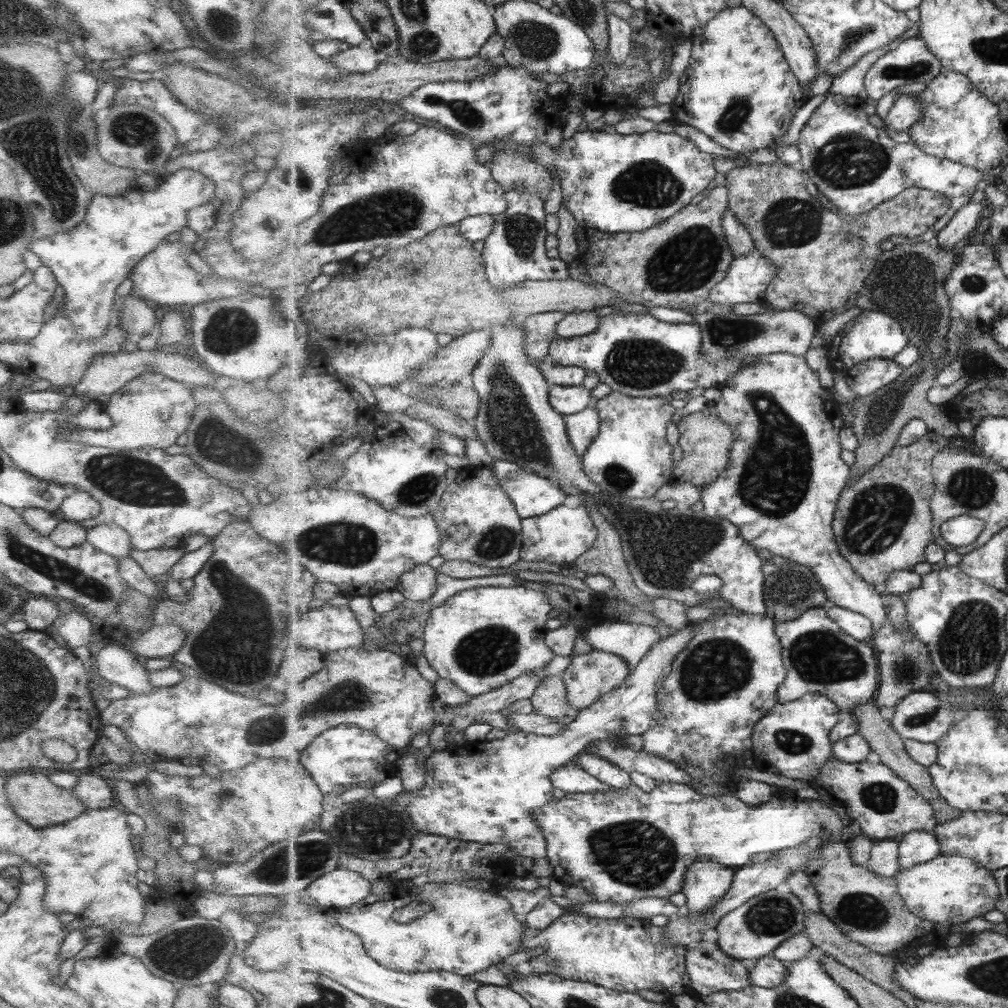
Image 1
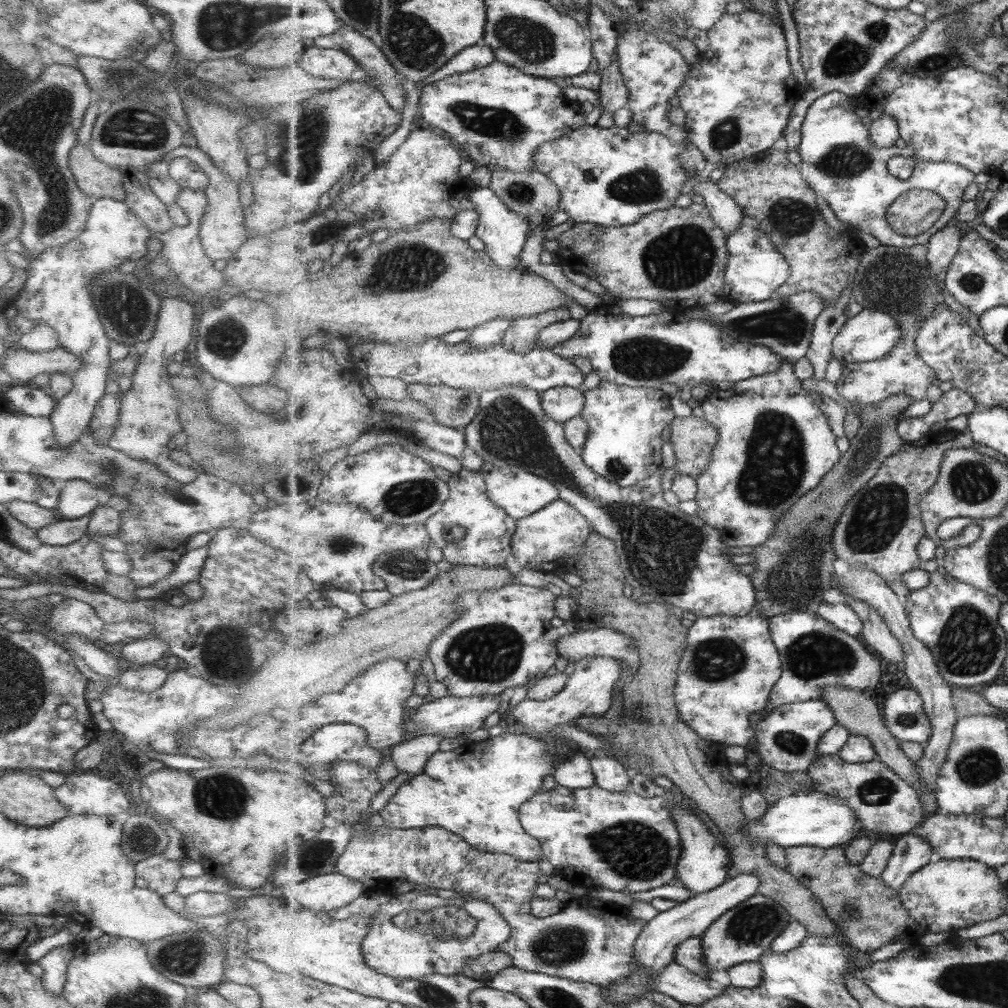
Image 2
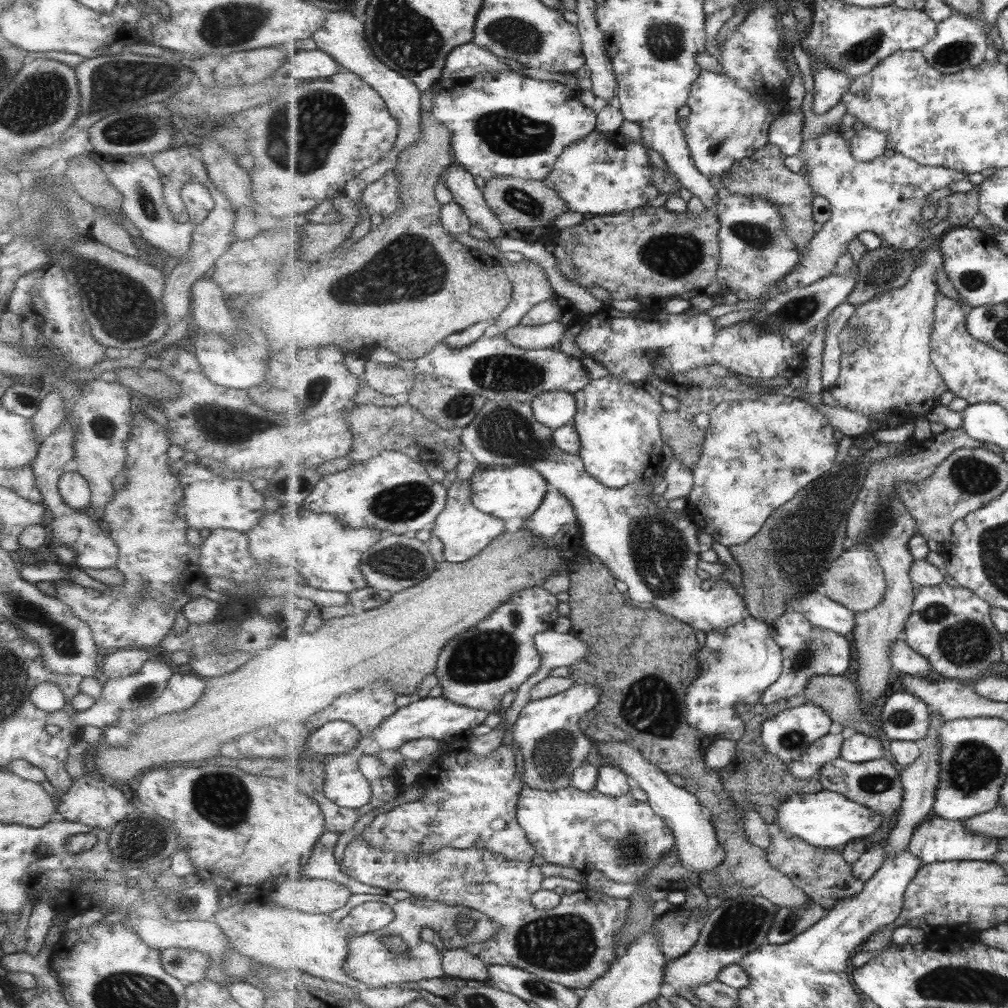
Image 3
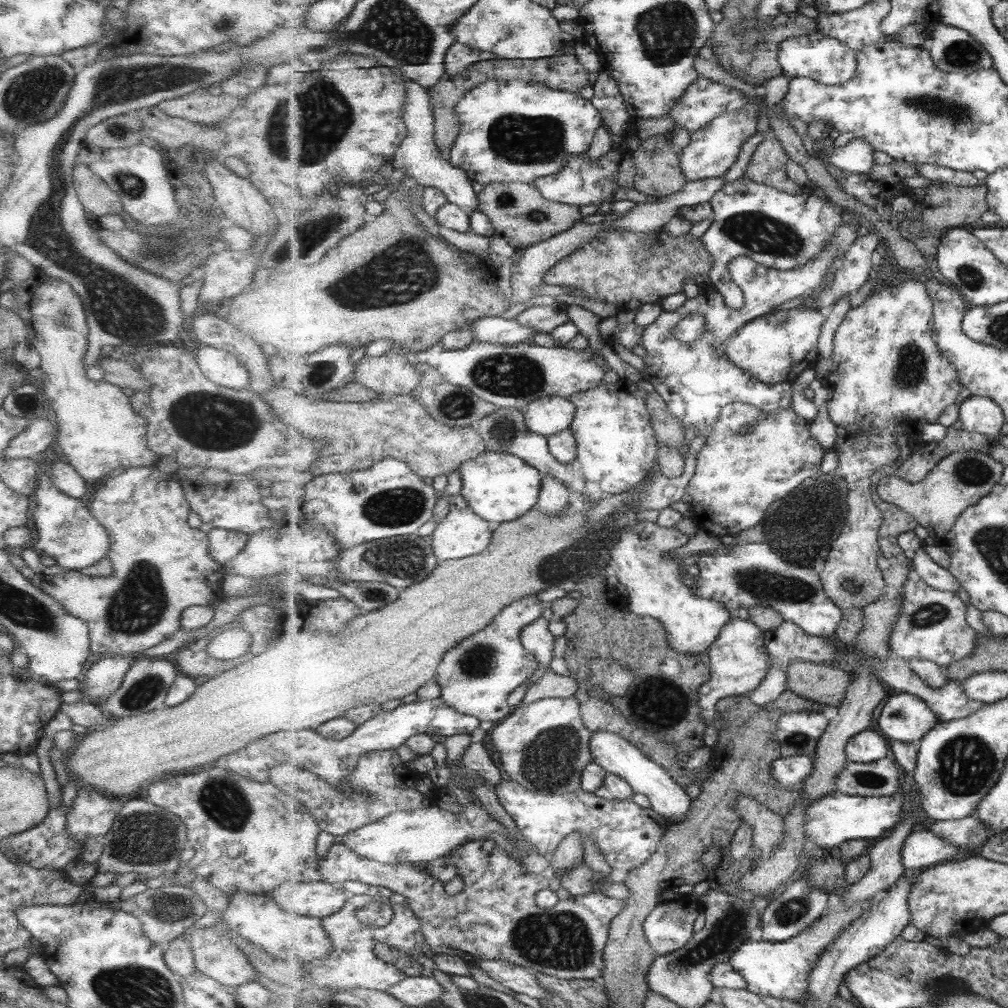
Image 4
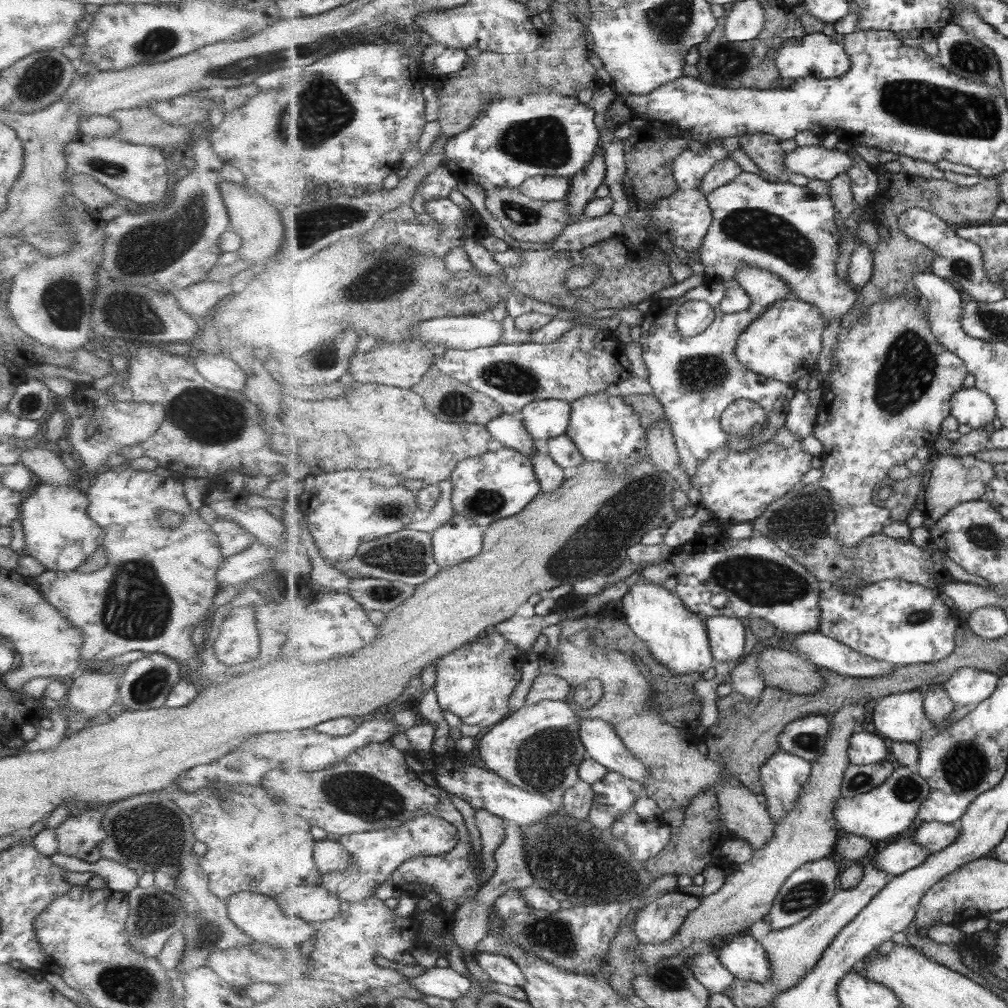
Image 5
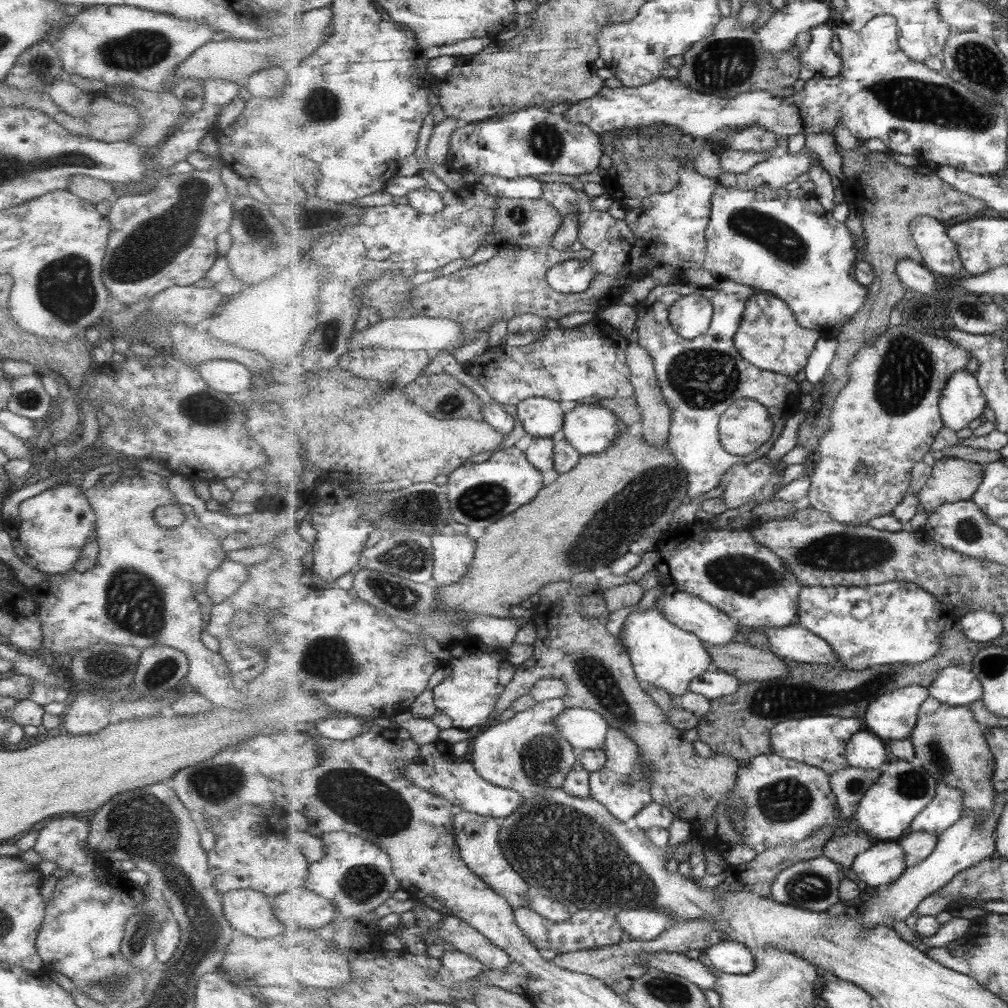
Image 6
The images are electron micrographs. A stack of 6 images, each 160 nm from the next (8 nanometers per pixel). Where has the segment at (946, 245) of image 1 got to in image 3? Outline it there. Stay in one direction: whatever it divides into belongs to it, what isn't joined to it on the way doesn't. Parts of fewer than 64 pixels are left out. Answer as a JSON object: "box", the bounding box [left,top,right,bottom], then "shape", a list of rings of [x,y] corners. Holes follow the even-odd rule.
{"box":[827,246,948,422],"shape":[[[939,246],[936,250],[930,250],[926,252],[924,255],[923,264],[917,267],[917,270],[912,272],[912,278],[909,279],[906,285],[903,285],[901,288],[897,290],[890,290],[889,292],[884,292],[883,294],[878,294],[876,297],[873,297],[869,302],[865,304],[858,305],[855,314],[852,314],[850,318],[850,324],[855,328],[864,328],[866,330],[866,343],[861,346],[860,349],[854,350],[853,352],[844,352],[841,357],[841,374],[837,379],[837,382],[834,386],[830,386],[827,390],[831,393],[831,395],[838,401],[838,406],[847,408],[849,410],[860,412],[863,416],[868,416],[871,419],[875,419],[875,416],[882,413],[888,413],[889,411],[893,411],[894,408],[898,408],[898,411],[903,414],[903,422],[909,422],[910,420],[917,420],[917,418],[921,418],[921,416],[927,416],[935,406],[937,406],[940,402],[941,396],[947,392],[948,384],[945,382],[944,376],[941,374],[940,369],[936,367],[936,364],[932,359],[932,332],[934,324],[936,323],[936,298],[939,295],[940,288],[937,284],[936,272],[938,268],[942,268],[943,264],[945,264],[945,258],[943,257],[943,249]]]}

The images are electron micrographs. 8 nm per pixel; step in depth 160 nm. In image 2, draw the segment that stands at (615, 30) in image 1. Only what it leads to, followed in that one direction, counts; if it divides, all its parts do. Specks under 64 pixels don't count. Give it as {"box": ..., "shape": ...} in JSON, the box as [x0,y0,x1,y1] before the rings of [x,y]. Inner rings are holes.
{"box":[597,54,629,127],"shape":[[[614,54],[613,64],[599,73],[601,75],[599,99],[605,112],[600,116],[597,125],[616,127],[613,114],[627,108],[629,102],[629,87],[622,77],[623,73],[618,65],[618,56]]]}

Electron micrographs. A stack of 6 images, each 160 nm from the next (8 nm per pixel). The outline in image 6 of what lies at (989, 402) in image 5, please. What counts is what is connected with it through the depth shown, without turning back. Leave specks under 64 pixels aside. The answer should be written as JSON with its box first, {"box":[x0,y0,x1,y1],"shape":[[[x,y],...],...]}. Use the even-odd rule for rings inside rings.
{"box":[940,371,988,433],"shape":[[[957,371],[941,396],[940,411],[944,426],[956,433],[967,428],[973,420],[983,419],[988,398],[981,390],[976,375],[971,371]]]}

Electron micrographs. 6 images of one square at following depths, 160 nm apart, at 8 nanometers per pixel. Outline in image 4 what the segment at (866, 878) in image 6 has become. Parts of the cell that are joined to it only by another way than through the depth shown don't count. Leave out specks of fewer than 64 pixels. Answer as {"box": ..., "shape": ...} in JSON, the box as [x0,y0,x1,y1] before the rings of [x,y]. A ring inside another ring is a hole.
{"box":[903,826,963,873],"shape":[[[921,826],[907,837],[903,861],[909,873],[918,873],[943,862],[957,860],[963,849],[949,844],[944,837]]]}

